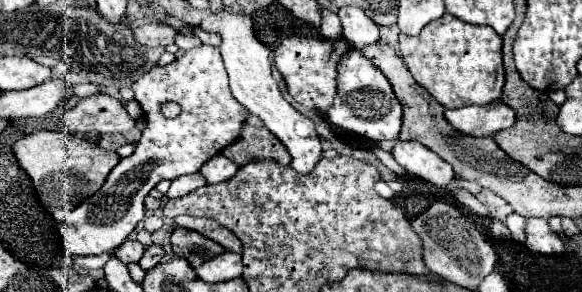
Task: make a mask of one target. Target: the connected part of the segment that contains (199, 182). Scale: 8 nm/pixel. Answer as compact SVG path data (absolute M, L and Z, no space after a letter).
M197 172L197 174L187 174L187 176L179 176L171 182L171 188L167 192L169 198L179 198L183 194L189 194L193 190L197 190L199 186L205 186L207 180Z

